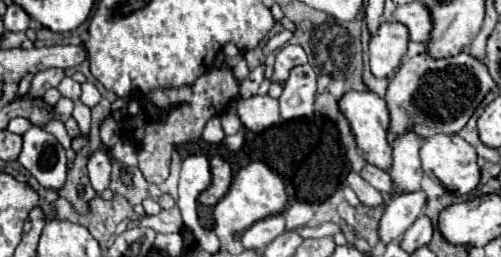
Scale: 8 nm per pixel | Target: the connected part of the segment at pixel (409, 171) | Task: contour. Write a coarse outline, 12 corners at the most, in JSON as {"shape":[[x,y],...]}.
{"shape":[[408,129],[392,139],[394,195],[418,191],[422,137]]}

